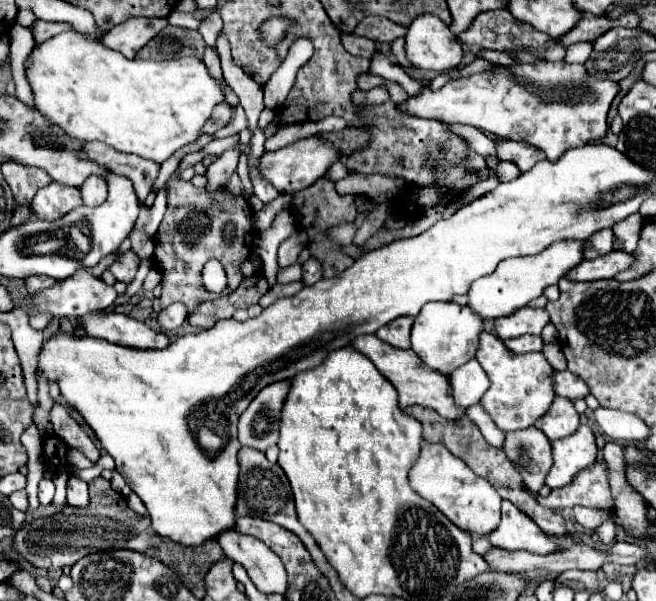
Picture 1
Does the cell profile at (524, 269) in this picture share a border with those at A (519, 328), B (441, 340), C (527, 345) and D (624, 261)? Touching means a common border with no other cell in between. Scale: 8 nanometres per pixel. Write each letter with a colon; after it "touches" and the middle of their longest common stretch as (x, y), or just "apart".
A: touches (511, 313)
B: touches (476, 312)
C: apart
D: touches (573, 267)

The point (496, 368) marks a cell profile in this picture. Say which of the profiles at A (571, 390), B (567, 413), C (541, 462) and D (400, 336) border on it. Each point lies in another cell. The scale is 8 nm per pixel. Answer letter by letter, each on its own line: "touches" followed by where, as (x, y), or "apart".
A: touches (554, 383)
B: touches (546, 411)
C: touches (519, 429)
D: apart

